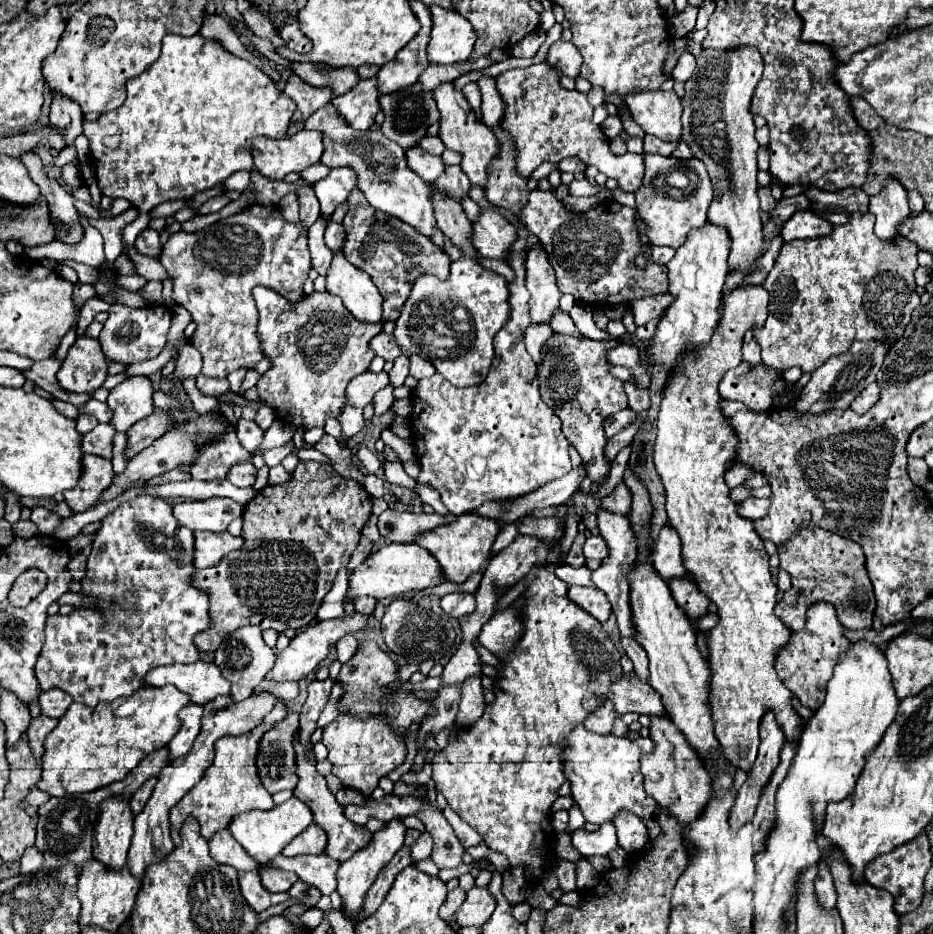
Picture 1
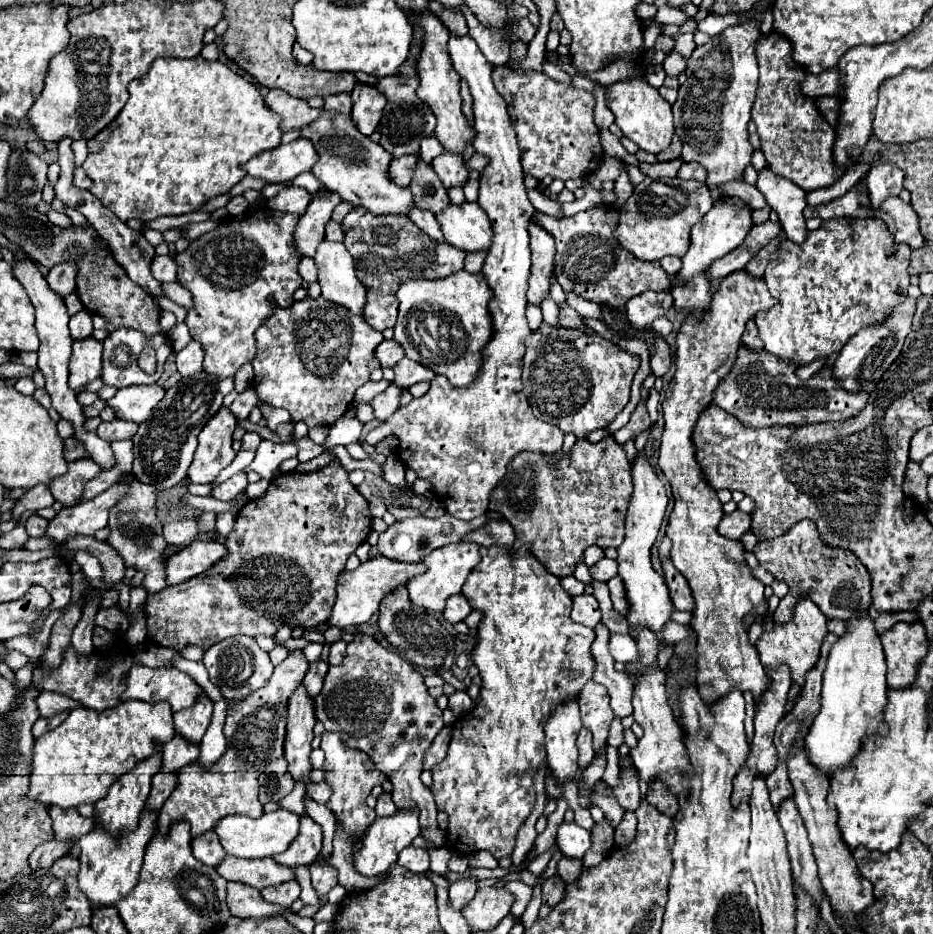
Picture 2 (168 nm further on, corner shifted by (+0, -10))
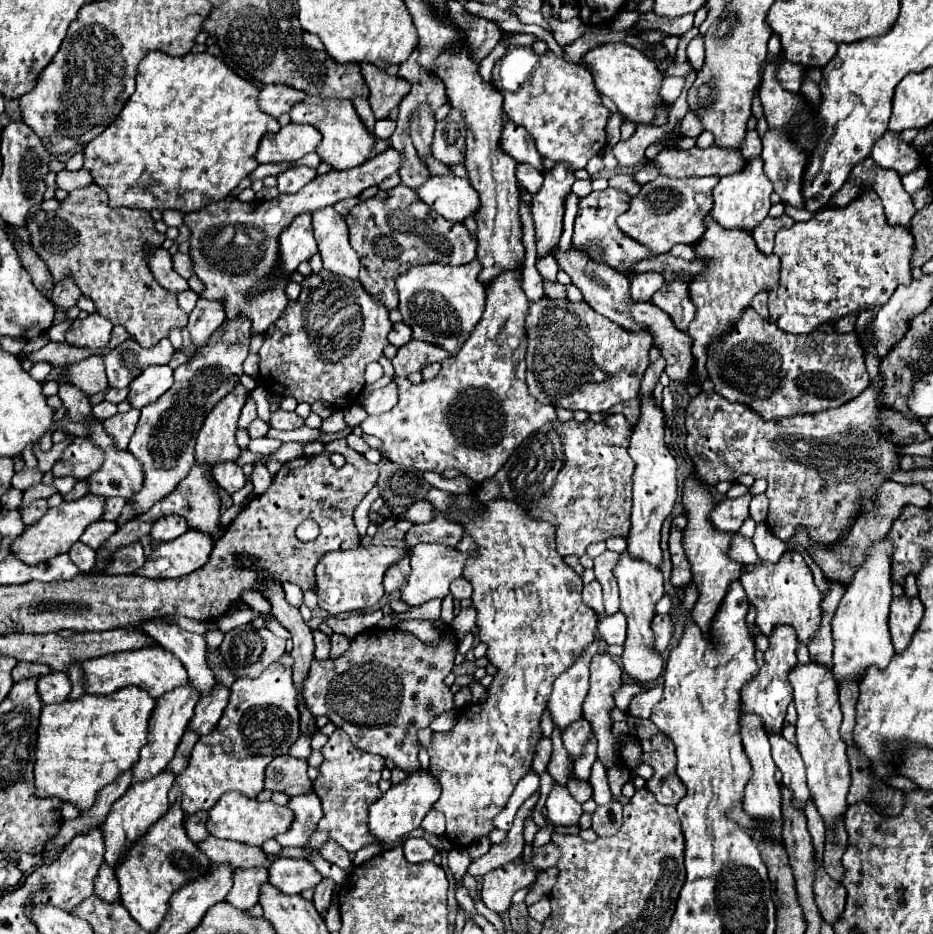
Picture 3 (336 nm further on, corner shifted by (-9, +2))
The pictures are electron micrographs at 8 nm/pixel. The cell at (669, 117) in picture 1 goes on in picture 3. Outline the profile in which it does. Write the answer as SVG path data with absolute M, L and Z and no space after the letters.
M606 43L588 51L584 59L594 69L594 83L598 93L610 97L628 121L634 121L638 125L652 125L658 115L668 117L670 103L660 97L660 85L664 77L658 71L656 61L652 61L648 55L626 43Z

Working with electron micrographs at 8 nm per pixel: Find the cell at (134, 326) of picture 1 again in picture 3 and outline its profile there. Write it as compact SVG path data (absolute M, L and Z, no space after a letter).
M128 339L128 343L120 343L120 347L114 347L104 355L108 385L118 389L128 387L146 367L168 365L172 355L174 347L170 339L162 339L154 351L146 351L134 339Z

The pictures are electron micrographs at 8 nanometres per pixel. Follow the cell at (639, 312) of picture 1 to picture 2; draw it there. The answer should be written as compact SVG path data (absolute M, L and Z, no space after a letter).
M645 291L625 305L625 315L635 329L649 327L653 319L665 315L671 305L673 299L669 291Z

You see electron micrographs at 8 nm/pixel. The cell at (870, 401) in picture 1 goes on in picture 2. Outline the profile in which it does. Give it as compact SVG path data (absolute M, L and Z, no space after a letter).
M741 343L731 371L713 393L713 403L723 411L735 415L743 425L761 429L773 425L801 427L819 421L849 419L857 415L869 399L865 391L849 393L839 387L839 381L833 379L833 367L823 367L821 373L815 373L809 381L801 381L795 371L797 367L783 359L775 359L773 353L765 349L753 351Z

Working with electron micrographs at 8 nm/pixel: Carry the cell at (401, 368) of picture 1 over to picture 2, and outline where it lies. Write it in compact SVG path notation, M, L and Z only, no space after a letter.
M393 383L371 401L373 415L377 421L385 421L399 409L399 397L401 397L401 387L393 387Z

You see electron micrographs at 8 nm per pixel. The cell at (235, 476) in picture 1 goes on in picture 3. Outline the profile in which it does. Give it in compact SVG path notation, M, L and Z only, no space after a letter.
M218 463L216 469L212 469L212 477L230 495L246 485L246 475L236 463Z

